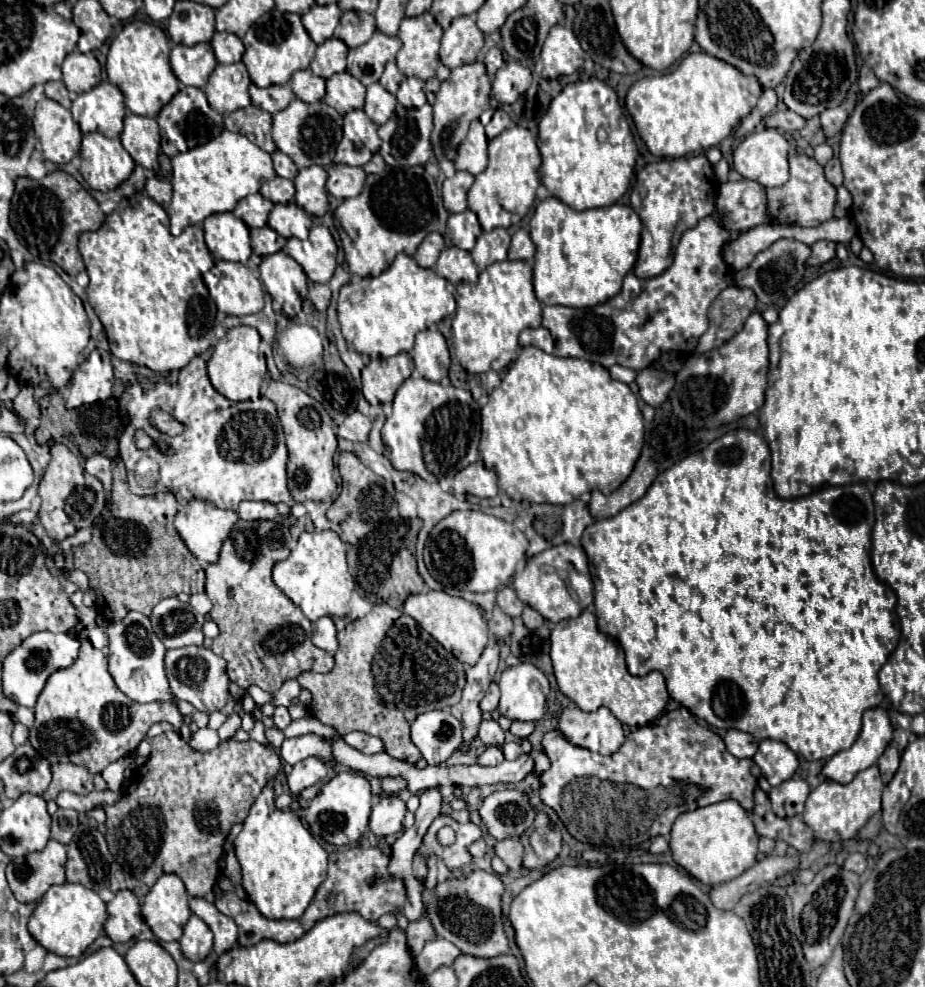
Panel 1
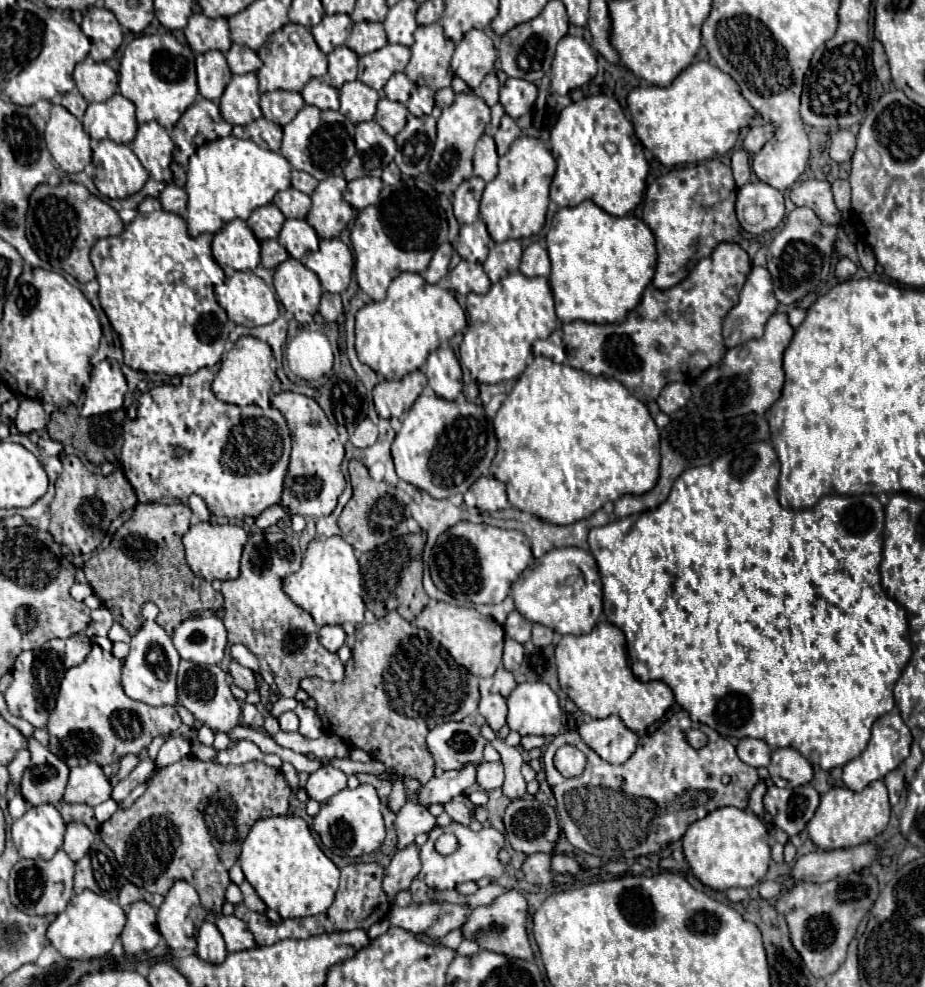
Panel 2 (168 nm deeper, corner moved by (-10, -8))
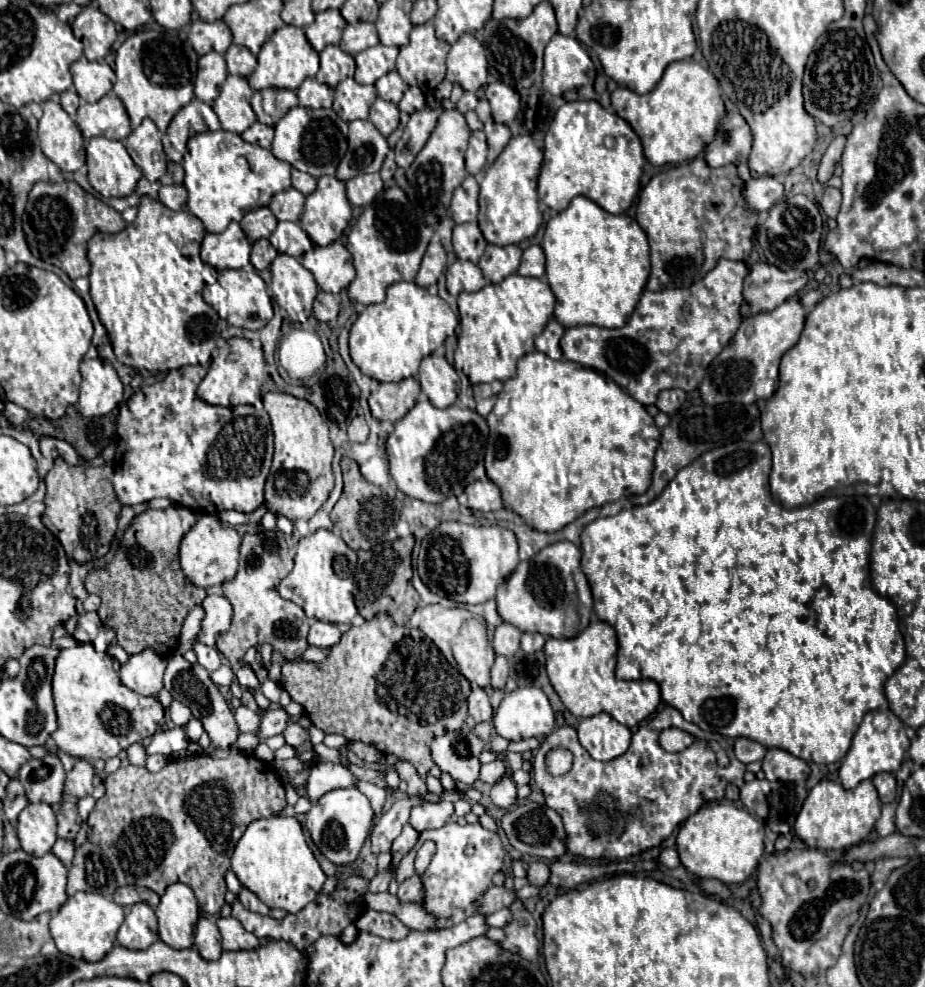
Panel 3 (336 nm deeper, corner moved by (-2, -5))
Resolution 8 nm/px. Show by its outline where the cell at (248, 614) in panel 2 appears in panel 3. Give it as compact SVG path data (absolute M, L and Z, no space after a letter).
M265 530L255 534L245 534L241 542L241 558L239 558L239 572L233 580L225 582L223 594L233 604L233 622L229 632L217 638L217 650L233 664L237 664L247 648L271 644L275 650L285 654L287 660L301 660L301 654L307 650L307 632L309 632L309 618L305 616L303 608L291 600L283 600L277 592L279 582L291 572L293 558L289 554L287 542L283 532L279 530Z

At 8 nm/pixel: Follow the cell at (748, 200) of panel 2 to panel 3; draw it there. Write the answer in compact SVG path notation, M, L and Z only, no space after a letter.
M761 176L761 178L753 178L745 184L743 196L745 196L749 210L767 212L777 200L783 198L783 192L785 192L785 188L783 188L781 178Z

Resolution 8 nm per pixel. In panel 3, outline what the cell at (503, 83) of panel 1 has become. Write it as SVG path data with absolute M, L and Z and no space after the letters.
M493 82L485 88L485 96L491 104L491 114L495 122L511 124L519 112L519 94L505 86L503 82Z

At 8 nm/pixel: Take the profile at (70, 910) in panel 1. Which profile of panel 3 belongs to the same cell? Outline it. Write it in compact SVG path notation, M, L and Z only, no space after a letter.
M77 892L75 896L67 898L61 910L51 918L49 928L59 952L85 962L99 962L113 948L117 930L123 920L125 912L113 900L95 892Z

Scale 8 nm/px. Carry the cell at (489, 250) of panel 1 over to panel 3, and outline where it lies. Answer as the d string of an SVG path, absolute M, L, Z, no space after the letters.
M489 244L485 254L479 260L479 268L483 270L483 276L489 282L497 284L517 272L517 268L521 264L521 254L523 254L523 250L515 244L511 244L511 246Z

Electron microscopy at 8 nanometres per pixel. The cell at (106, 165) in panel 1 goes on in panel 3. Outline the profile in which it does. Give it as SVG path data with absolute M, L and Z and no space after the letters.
M105 136L87 142L87 168L91 186L105 198L129 196L143 176L125 146Z

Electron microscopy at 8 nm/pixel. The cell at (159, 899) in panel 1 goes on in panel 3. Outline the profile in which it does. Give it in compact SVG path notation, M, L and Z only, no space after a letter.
M171 884L155 910L159 920L159 938L175 950L191 948L195 942L195 924L199 904L187 884Z

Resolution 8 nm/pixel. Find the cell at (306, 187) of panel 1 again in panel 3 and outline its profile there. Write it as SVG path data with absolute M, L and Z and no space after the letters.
M321 176L317 190L307 196L299 226L317 246L337 242L353 218L351 202L345 194L345 182L335 176Z

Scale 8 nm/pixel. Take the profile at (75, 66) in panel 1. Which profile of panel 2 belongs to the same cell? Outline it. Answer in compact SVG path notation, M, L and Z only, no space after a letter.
M87 57L85 61L77 63L73 79L85 101L93 103L93 101L105 101L115 93L117 73L107 63L97 63L91 57Z

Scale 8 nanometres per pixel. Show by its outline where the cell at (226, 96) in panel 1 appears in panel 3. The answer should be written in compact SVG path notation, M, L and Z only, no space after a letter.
M227 76L225 84L219 90L217 100L213 102L213 110L221 120L221 126L229 132L243 134L257 118L249 104L253 96L251 86L241 76Z

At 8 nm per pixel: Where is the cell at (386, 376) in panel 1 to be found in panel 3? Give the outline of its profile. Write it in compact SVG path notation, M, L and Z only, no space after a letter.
M415 378L379 384L379 390L369 396L371 414L377 420L389 420L389 422L401 420L415 406L419 394L421 388Z

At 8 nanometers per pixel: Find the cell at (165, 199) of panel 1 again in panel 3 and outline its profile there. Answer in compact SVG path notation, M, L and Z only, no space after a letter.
M177 184L161 186L159 200L171 210L183 210L187 204L187 190L185 190L185 186L177 186Z

